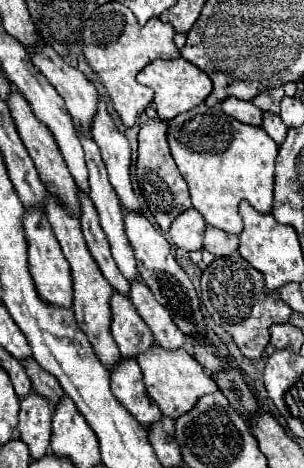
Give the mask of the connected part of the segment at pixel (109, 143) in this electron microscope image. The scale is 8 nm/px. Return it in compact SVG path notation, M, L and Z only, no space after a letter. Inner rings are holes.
M105 97L97 99L97 113L91 121L91 135L101 149L109 181L117 191L121 205L139 211L139 201L131 189L129 181L129 165L131 165L131 147L123 133L117 131L111 115L107 113Z

